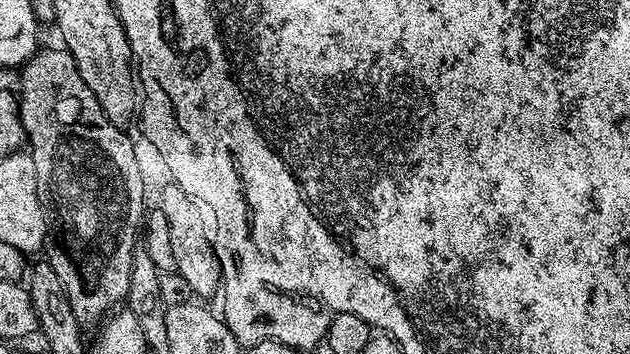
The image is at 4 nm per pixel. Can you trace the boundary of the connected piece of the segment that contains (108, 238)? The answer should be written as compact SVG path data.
M64 46L56 47L42 47L20 69L19 111L27 148L35 162L37 197L47 221L47 262L55 270L78 324L97 326L124 301L129 289L133 249L147 215L145 176L129 141L130 133L116 128L103 114L103 106L87 90L73 55Z

